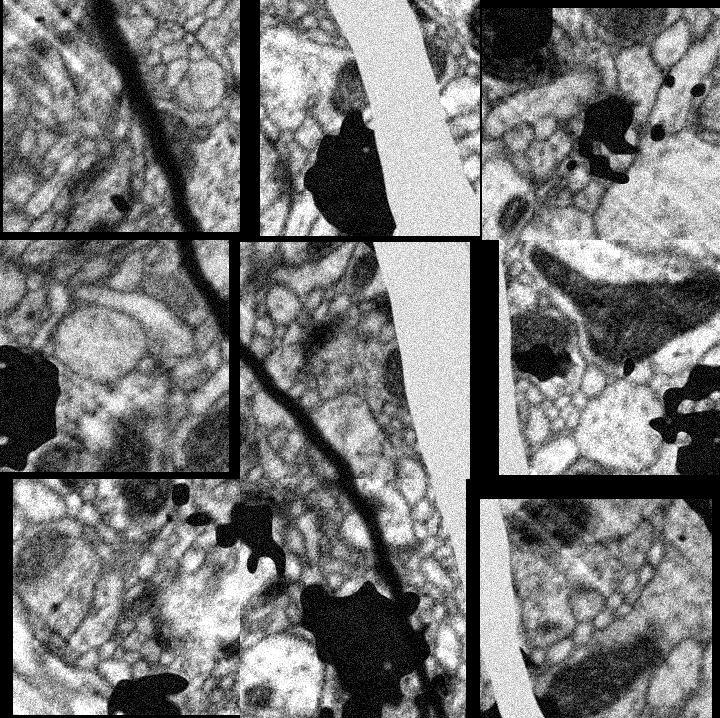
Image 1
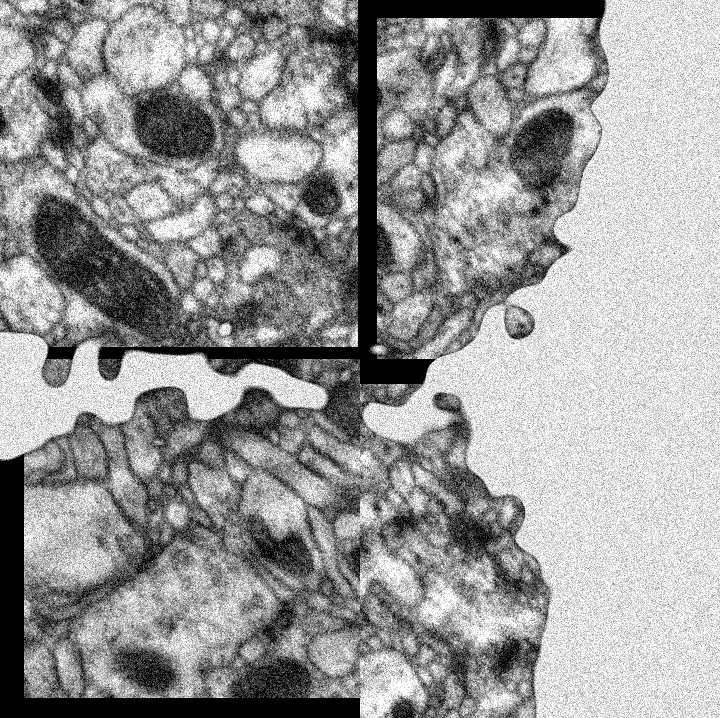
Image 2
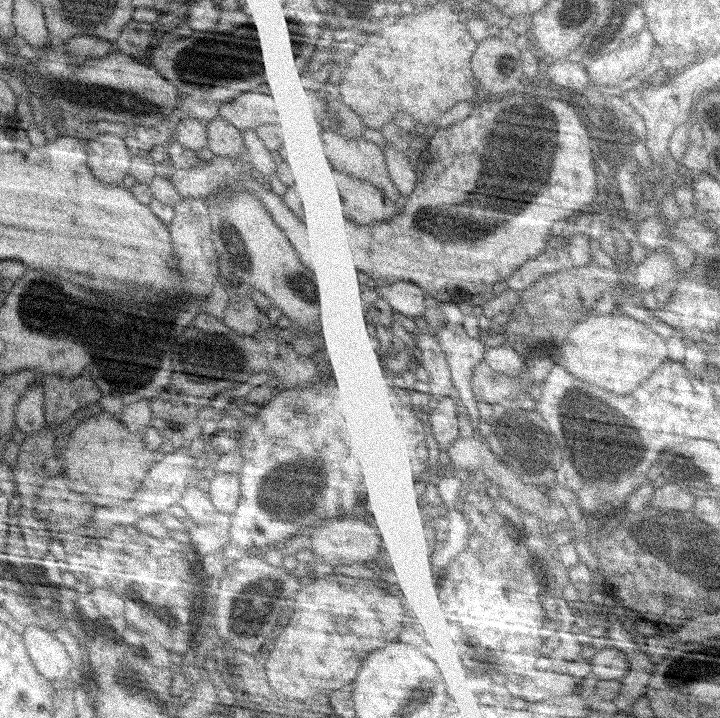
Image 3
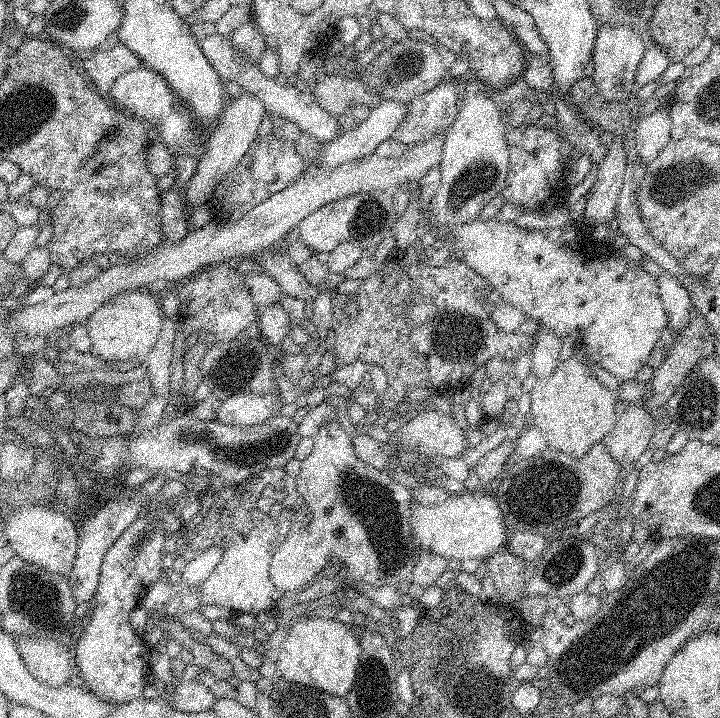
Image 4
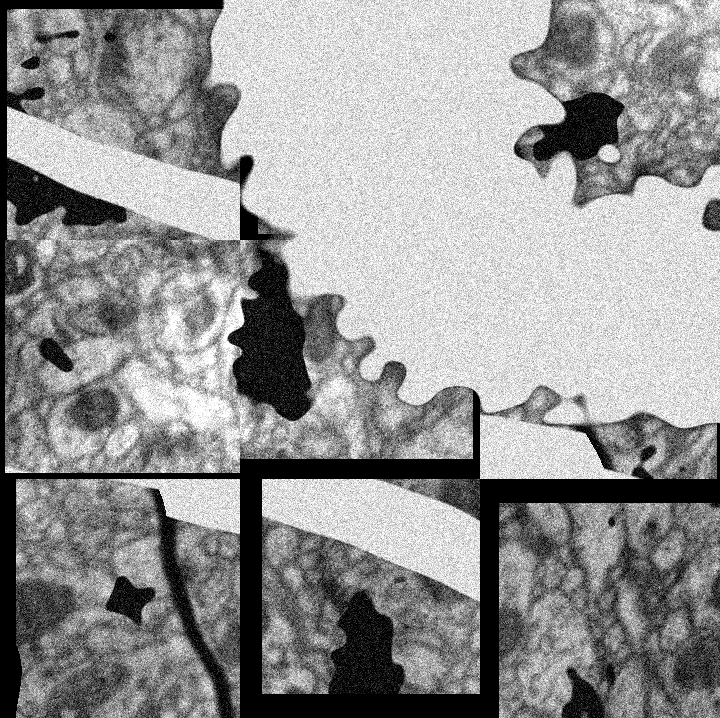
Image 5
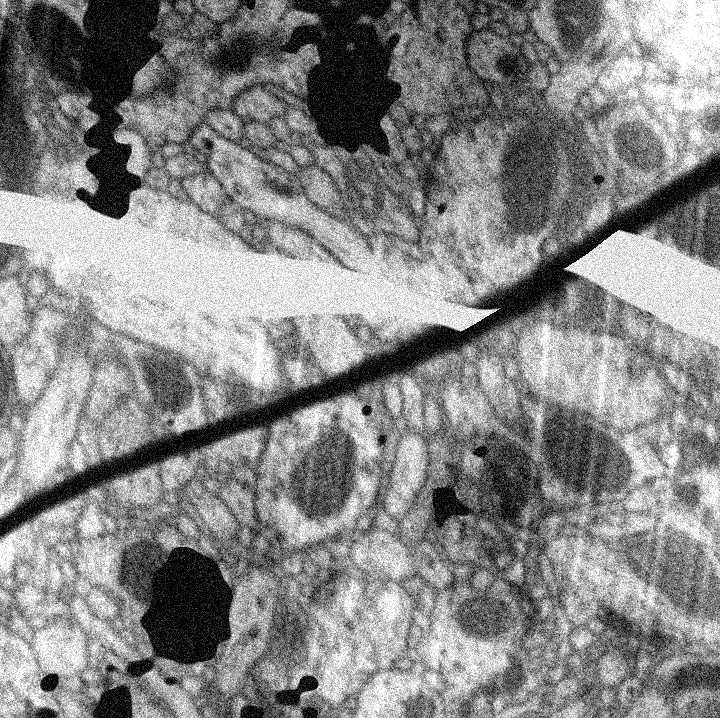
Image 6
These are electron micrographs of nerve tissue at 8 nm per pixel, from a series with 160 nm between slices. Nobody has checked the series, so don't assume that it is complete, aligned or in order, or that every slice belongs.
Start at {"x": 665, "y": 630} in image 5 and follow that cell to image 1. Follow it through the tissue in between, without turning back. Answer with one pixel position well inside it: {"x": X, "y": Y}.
{"x": 674, "y": 101}

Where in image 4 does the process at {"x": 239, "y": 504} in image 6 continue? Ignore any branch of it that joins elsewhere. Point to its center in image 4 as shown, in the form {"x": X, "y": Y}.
{"x": 430, "y": 433}

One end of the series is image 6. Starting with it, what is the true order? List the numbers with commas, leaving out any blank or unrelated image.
6, 3, 1, 2, 4, 5

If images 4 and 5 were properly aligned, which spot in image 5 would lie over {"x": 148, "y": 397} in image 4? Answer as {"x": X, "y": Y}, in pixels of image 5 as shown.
{"x": 177, "y": 645}

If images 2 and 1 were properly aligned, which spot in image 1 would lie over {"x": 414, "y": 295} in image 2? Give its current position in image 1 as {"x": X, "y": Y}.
{"x": 272, "y": 295}

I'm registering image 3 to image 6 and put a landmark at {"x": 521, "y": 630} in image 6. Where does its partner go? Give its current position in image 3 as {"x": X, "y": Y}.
{"x": 542, "y": 608}

